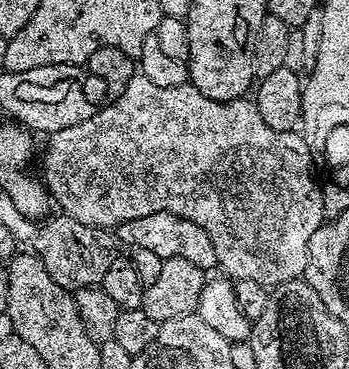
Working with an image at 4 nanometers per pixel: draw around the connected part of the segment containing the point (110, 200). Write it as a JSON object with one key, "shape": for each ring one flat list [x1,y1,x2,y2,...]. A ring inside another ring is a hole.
{"shape":[[139,72,134,73,131,84,123,93,116,95,105,107,98,109,90,118,83,120,83,124,71,124,71,128,63,128,59,132,48,135,49,147,45,150,45,175,43,181,49,191,52,201,57,202,60,213,79,220,79,224,100,226,102,228,116,228,127,220,139,220,139,216,151,216,155,212,171,212,175,216,183,216,183,220,195,220,207,236,211,236,211,244,215,244,217,266,220,267,230,279,256,280,266,288,272,288,300,279,305,273,307,264,307,248,311,244,311,236,323,225,325,218,323,204,321,203,322,187,313,179,315,167,313,157,309,151,309,143,300,133,288,130,279,132,275,128,267,128,263,124,263,116,259,116,256,101,248,97,236,98,230,102,211,100,211,96,203,96,199,88,186,84,179,88,159,88,159,84,151,84,147,76]]}

